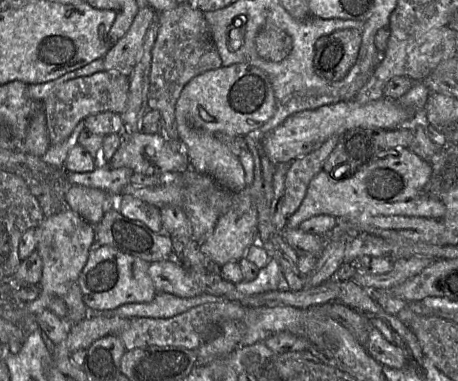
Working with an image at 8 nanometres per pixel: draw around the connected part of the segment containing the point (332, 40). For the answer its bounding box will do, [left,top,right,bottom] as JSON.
[315,29,362,81]

